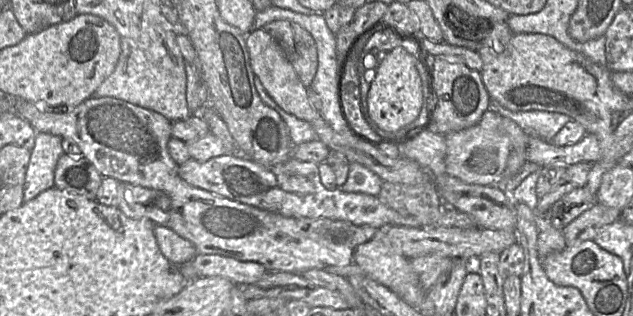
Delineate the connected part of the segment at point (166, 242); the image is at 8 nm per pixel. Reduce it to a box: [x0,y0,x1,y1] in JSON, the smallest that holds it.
[154,225,197,266]

